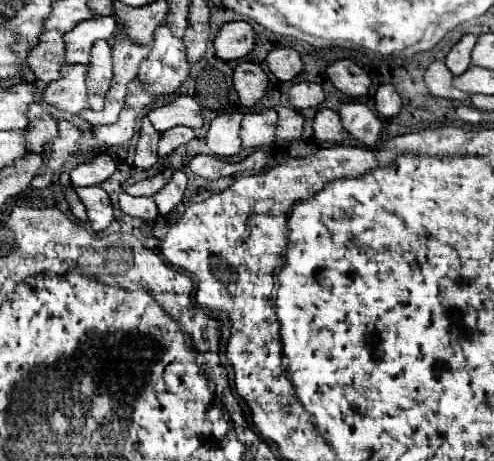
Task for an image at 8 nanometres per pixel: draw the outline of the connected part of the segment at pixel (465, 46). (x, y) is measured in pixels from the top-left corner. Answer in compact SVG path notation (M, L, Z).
M467 34L467 36L463 36L463 40L461 40L459 44L455 44L453 50L449 52L449 56L447 56L447 68L449 68L455 76L463 74L463 72L469 68L469 64L471 64L471 52L473 52L475 42L477 42L477 36Z

